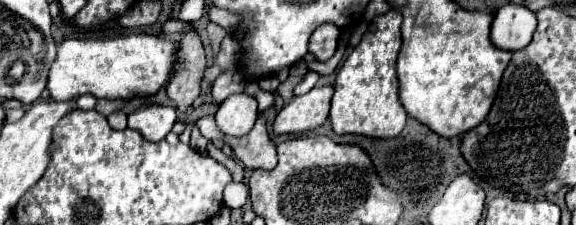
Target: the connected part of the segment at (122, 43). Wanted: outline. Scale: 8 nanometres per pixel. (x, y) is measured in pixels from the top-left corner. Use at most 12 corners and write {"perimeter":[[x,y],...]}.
{"perimeter":[[147,31],[61,39],[53,101],[153,95],[177,45]]}

